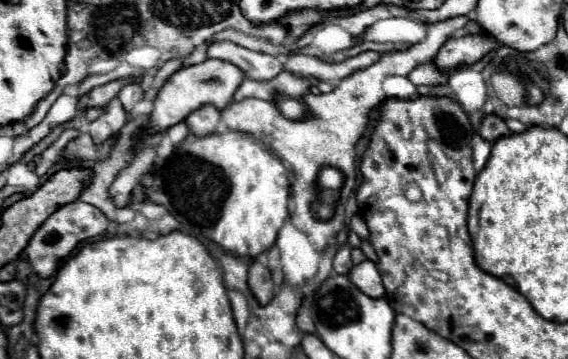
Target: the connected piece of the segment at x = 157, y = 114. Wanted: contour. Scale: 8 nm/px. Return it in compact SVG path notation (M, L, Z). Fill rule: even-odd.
M205 59L199 65L191 65L191 67L181 67L179 71L175 71L167 83L159 89L157 97L155 97L155 107L149 115L147 125L141 129L141 133L135 137L135 143L141 145L143 139L151 133L161 133L167 131L169 127L181 123L183 119L187 119L189 113L193 113L195 109L199 109L201 105L213 103L219 109L223 109L231 99L233 93L237 91L237 87L241 85L241 81L245 79L245 71L241 71L237 65L229 63L229 61L221 61L221 59Z

